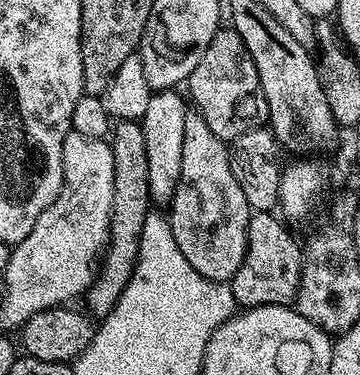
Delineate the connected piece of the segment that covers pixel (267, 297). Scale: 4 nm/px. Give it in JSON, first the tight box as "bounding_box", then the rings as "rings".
{"bounding_box":[231,213,303,307],"rings":[[[250,213],[247,252],[243,256],[243,264],[239,264],[235,276],[231,279],[238,307],[288,306],[296,299],[301,279],[303,246],[300,241],[297,243],[293,239],[293,234],[288,228],[290,229],[276,213]]]}

